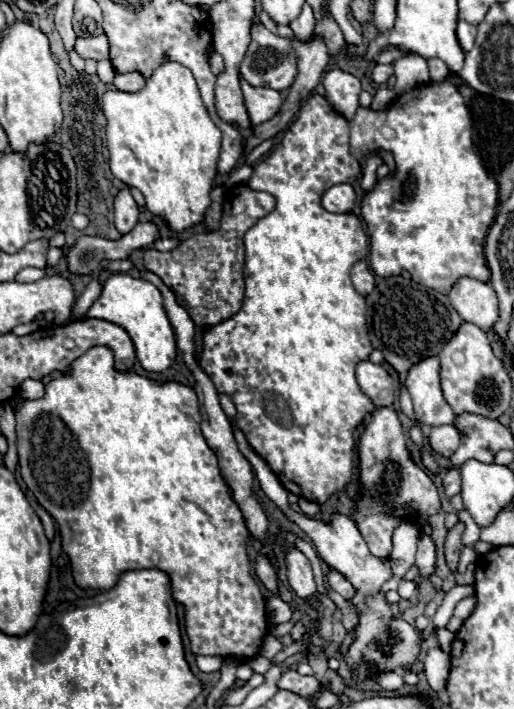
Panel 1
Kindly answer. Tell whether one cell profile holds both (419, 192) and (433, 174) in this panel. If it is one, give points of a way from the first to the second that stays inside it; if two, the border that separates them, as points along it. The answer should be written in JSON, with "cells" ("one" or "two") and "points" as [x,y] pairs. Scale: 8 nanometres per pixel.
{"cells":"one","points":[[428,195]]}

